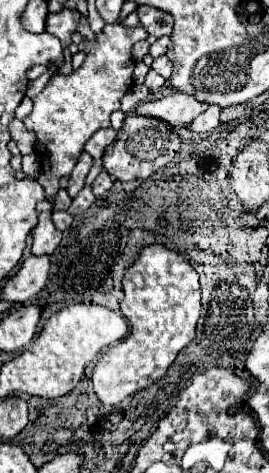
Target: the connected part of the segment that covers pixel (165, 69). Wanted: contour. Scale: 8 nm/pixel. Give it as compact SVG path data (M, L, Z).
M165 55L157 57L157 59L153 61L151 69L155 69L155 71L157 71L161 77L169 79L169 77L171 77L171 61L169 61L169 57L165 57Z

